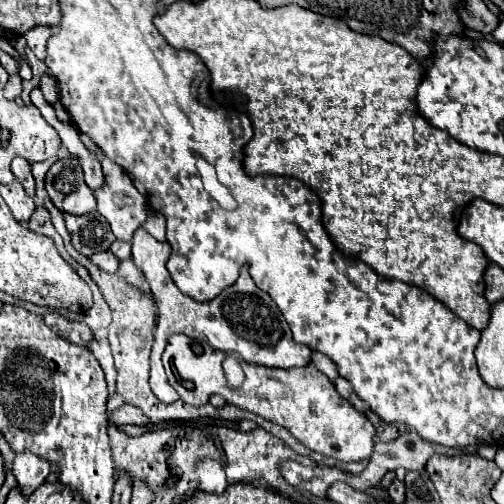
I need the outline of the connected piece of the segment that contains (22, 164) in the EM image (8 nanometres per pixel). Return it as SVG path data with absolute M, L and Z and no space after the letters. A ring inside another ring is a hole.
M16 157L12 161L12 173L22 183L22 187L26 189L26 193L30 197L34 197L34 177L32 177L32 171L30 171L30 163L24 161L22 157Z

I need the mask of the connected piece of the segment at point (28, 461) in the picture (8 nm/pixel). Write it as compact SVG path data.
M22 451L16 455L14 465L12 465L12 473L18 479L20 489L24 489L24 493L30 493L32 489L40 487L46 477L50 475L50 463L38 455L34 455L32 451Z

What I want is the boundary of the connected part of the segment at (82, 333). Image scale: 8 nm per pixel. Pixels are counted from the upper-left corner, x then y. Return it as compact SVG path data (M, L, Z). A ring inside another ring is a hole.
M48 313L48 315L44 315L44 321L46 321L46 325L48 325L52 331L60 333L64 339L68 339L68 341L72 341L72 343L88 345L88 343L94 339L94 335L92 335L92 331L90 331L90 327L88 327L86 323L70 321L70 319L66 319L66 317L58 315L58 313Z

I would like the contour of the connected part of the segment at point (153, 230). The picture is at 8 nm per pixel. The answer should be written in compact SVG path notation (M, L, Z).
M148 213L148 219L146 219L146 231L150 231L150 235L158 241L166 241L164 239L164 217L160 217L158 213Z

